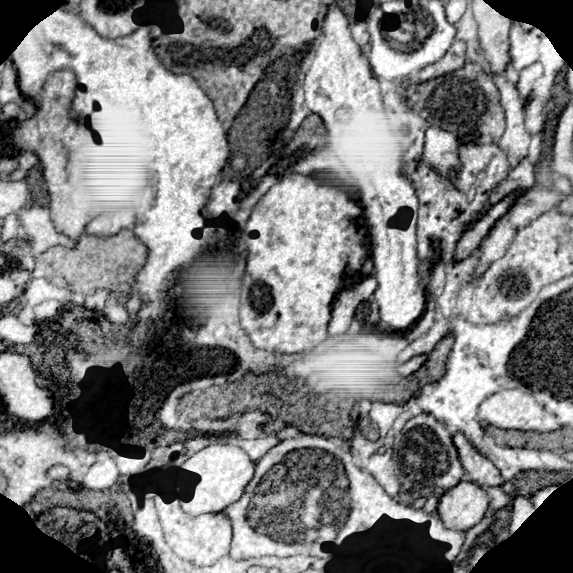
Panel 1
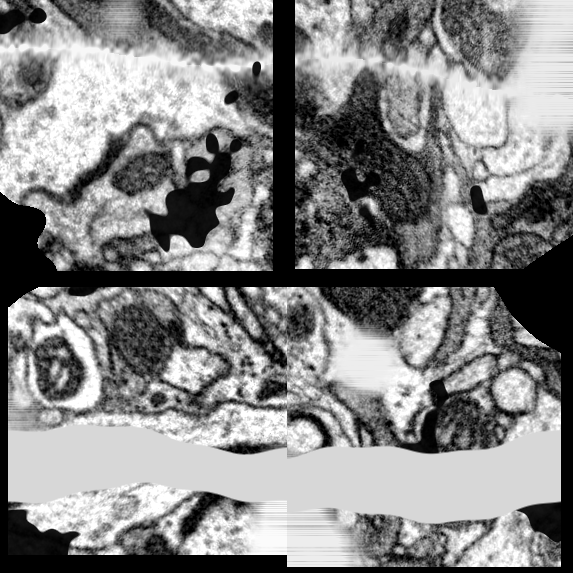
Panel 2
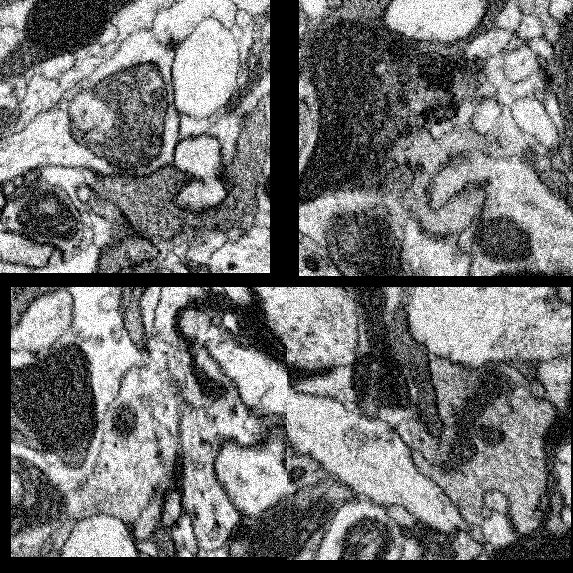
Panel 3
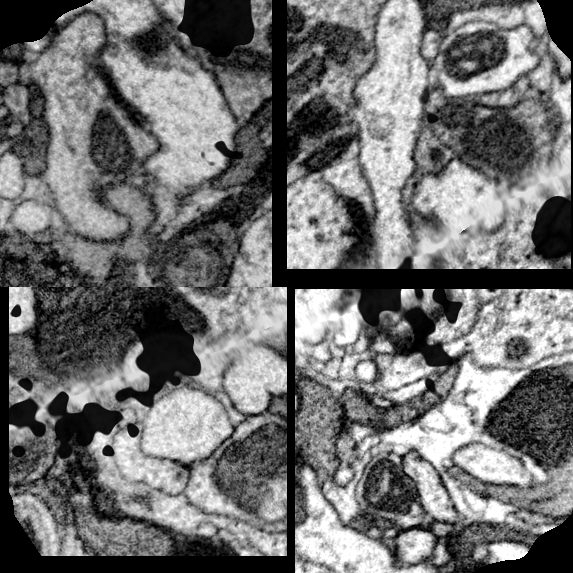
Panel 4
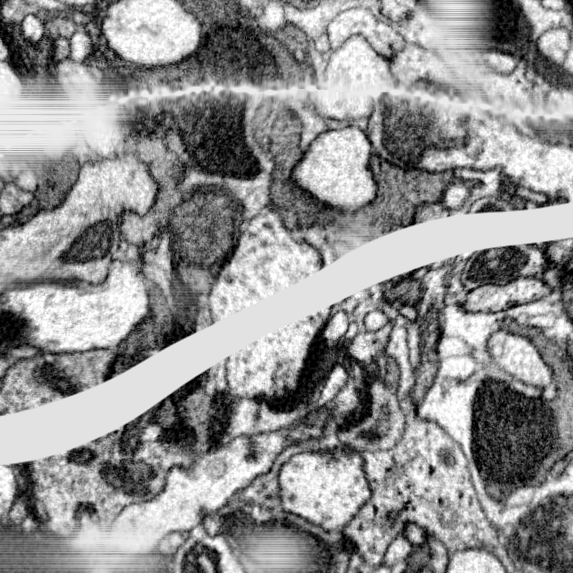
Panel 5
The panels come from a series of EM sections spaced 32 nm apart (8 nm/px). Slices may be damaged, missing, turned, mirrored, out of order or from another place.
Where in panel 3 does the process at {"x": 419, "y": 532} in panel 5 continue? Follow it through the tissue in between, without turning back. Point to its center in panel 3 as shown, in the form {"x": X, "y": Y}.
{"x": 173, "y": 505}

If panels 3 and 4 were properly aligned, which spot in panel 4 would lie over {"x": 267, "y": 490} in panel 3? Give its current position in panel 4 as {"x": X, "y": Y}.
{"x": 468, "y": 183}

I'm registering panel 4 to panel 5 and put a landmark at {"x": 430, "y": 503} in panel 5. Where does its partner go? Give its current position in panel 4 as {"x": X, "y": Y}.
{"x": 546, "y": 303}

